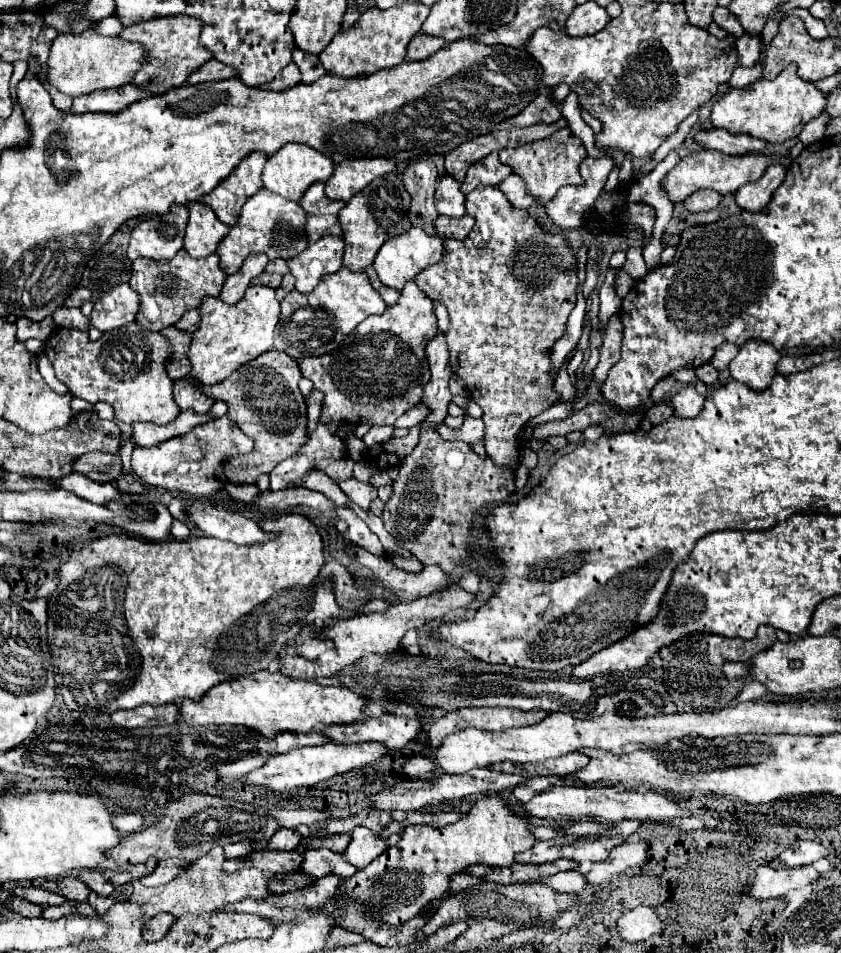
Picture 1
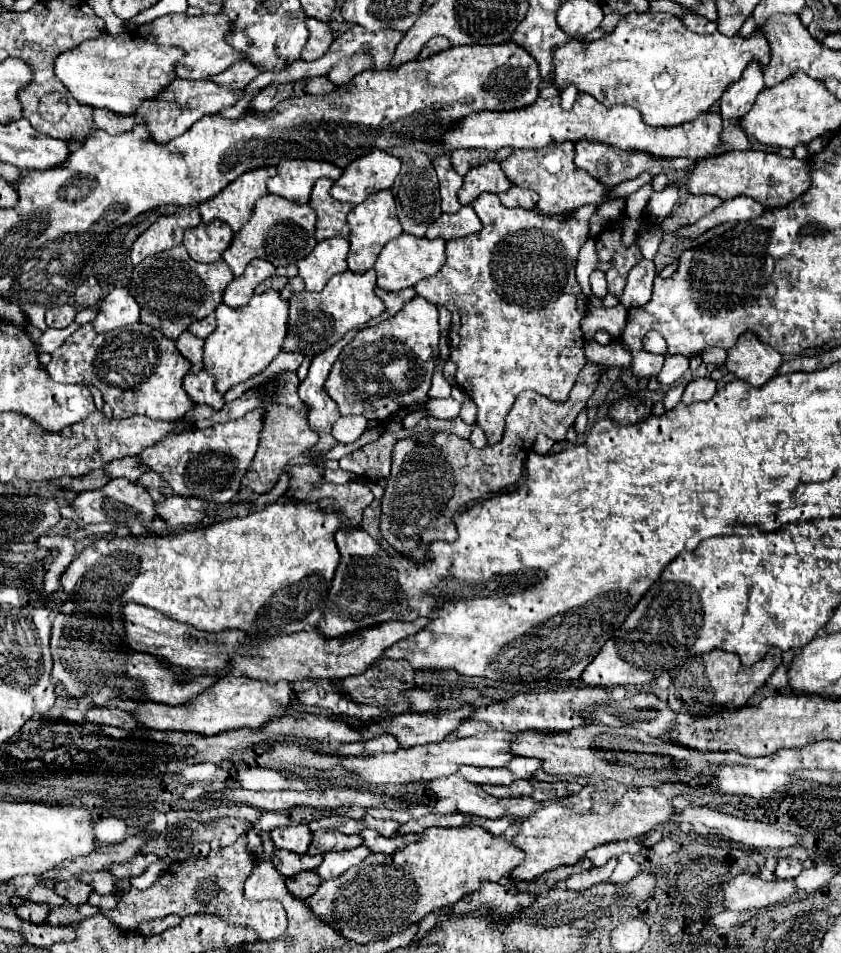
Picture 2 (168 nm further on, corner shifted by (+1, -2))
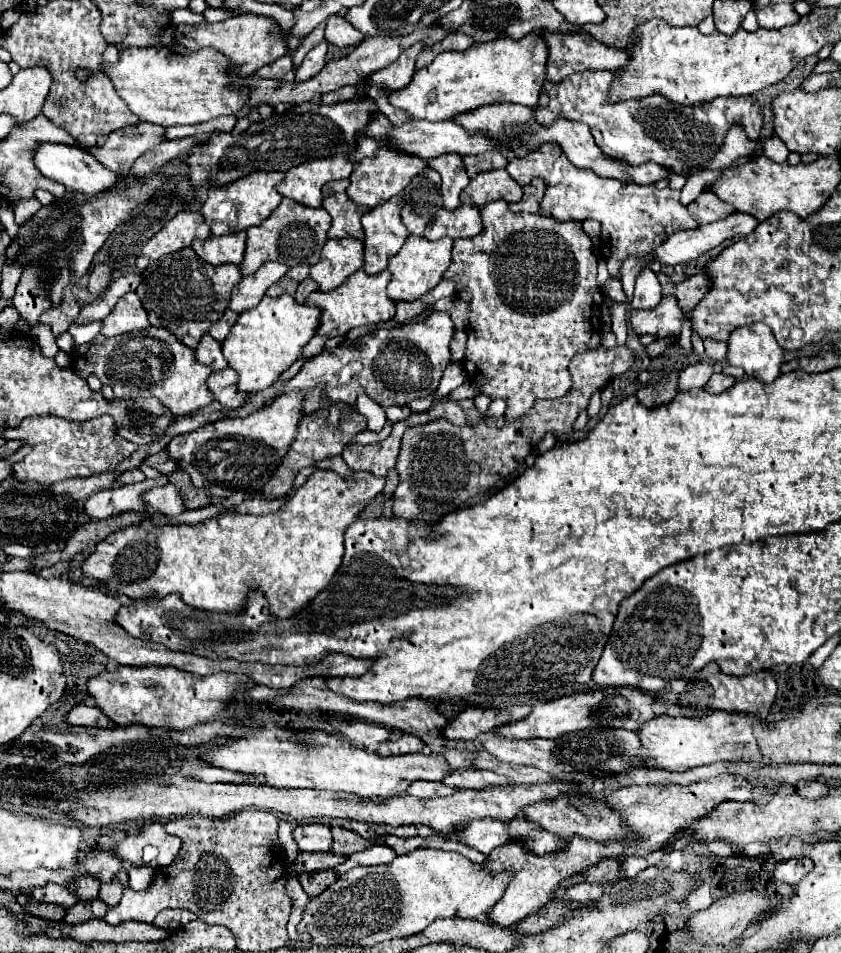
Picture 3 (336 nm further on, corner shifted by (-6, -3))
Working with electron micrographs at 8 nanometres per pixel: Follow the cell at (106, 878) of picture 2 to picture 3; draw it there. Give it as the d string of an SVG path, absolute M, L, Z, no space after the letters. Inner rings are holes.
M90 851L84 861L84 871L102 883L112 881L112 877L122 869L122 861L114 851Z

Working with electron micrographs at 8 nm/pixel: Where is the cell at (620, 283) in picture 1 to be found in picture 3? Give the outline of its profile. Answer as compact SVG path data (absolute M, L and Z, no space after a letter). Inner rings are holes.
M542 147L530 153L526 159L510 159L506 171L518 185L528 185L532 177L544 177L548 187L546 195L540 203L540 209L558 221L584 221L596 219L600 221L602 244L601 253L606 259L610 277L618 277L620 265L626 255L648 255L654 251L664 239L680 229L696 229L700 227L688 209L680 203L680 191L662 189L658 191L654 185L638 185L638 183L622 183L618 179L602 179L594 175L594 171L584 171L574 167L568 159L542 159L556 157L554 147Z

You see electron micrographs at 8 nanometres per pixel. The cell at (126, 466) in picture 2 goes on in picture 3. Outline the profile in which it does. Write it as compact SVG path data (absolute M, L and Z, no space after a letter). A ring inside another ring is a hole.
M160 451L160 453L156 453L156 455L150 455L150 457L146 457L144 459L144 463L146 465L150 465L150 467L154 467L154 469L158 469L160 473L174 473L178 467L176 467L176 461L168 455L168 451Z

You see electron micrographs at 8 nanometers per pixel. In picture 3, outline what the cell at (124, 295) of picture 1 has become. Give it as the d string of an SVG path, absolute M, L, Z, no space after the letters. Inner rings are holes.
M128 293L120 299L120 303L116 303L116 307L108 315L108 319L102 321L102 331L100 333L104 337L116 337L116 335L124 335L128 331L144 329L148 325L150 325L148 315L146 315L138 295Z

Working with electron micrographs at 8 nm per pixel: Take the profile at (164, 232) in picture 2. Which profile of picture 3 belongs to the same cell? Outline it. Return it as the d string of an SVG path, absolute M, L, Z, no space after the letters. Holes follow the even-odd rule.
M180 211L144 245L140 257L136 259L136 267L142 271L162 255L190 247L194 239L208 239L208 237L210 227L204 223L204 217L200 213Z

